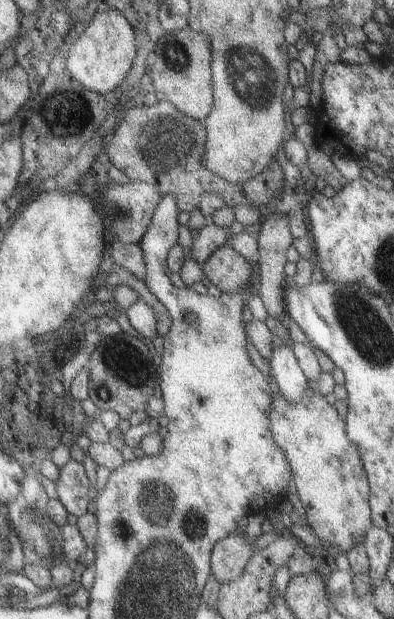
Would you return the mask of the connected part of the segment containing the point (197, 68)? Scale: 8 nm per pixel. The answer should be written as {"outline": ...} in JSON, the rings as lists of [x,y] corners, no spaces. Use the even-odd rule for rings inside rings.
{"outline":[[[187,25],[164,33],[156,40],[156,60],[148,72],[153,94],[156,94],[158,101],[168,102],[183,116],[200,122],[213,102],[211,71],[208,68],[211,62],[209,39],[205,33],[193,32]]]}

